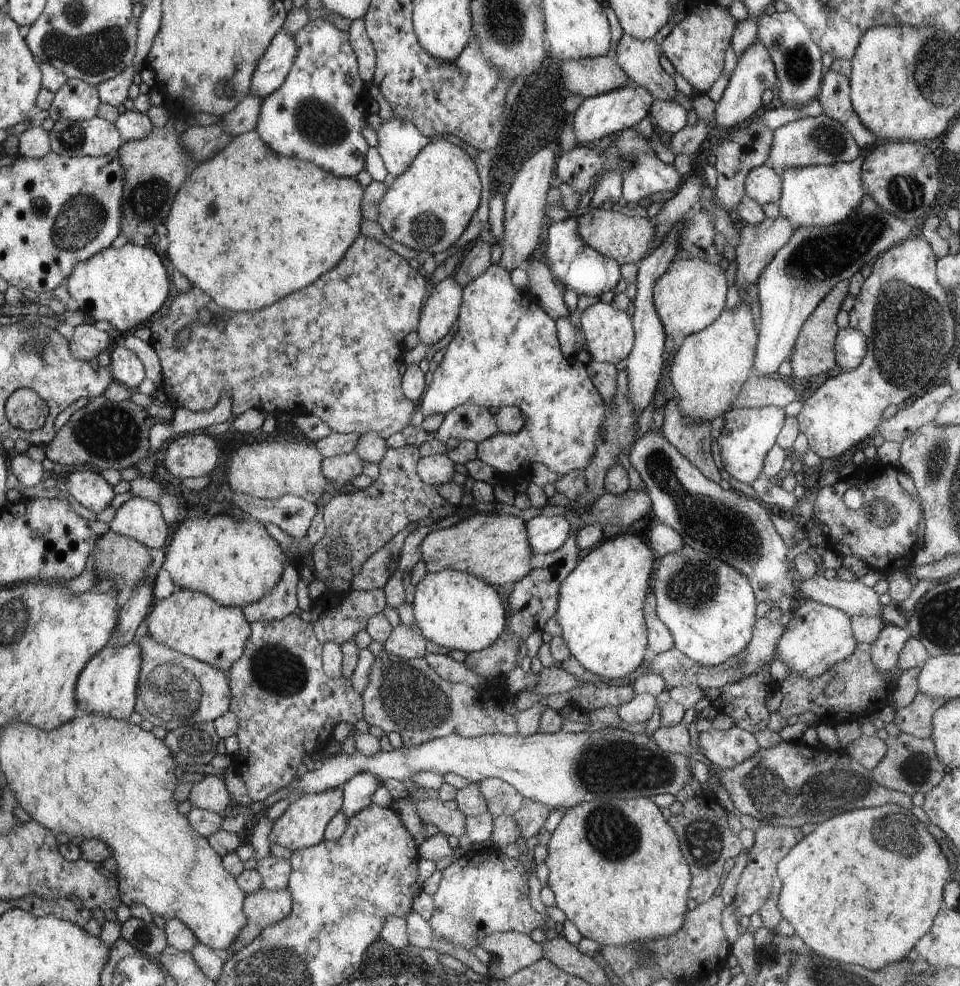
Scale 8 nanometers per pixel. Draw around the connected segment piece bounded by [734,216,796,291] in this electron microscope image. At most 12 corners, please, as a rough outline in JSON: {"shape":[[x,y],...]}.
{"shape":[[784,216],[739,223],[734,284],[747,291],[796,229]]}

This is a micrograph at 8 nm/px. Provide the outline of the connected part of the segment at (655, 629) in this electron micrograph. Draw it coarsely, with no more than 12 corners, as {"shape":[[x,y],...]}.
{"shape":[[648,592],[643,610],[652,656],[675,647],[673,633],[657,615],[655,594]]}

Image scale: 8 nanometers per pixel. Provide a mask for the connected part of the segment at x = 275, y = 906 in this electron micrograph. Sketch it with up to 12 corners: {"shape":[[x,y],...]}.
{"shape":[[287,888],[247,896],[248,922],[234,946],[221,953],[232,958],[266,927],[293,910]]}

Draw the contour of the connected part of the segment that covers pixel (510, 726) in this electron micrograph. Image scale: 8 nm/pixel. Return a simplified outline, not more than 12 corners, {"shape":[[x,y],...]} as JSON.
{"shape":[[508,630],[442,680],[383,650],[362,719],[402,748],[457,734],[518,735],[502,708],[522,640]]}

